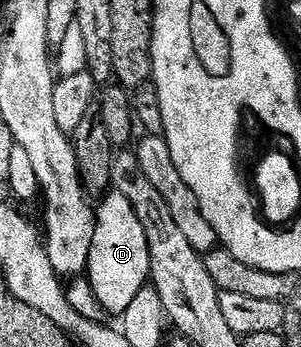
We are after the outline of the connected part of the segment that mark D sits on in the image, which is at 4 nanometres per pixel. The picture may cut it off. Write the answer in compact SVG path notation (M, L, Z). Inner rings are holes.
M115 189L110 190L100 203L96 208L97 228L95 241L91 241L87 278L91 281L91 289L95 289L95 297L99 297L99 305L103 305L110 316L119 317L127 305L135 301L135 293L142 291L151 279L147 233L143 233L143 225L135 209L131 209L131 201Z

